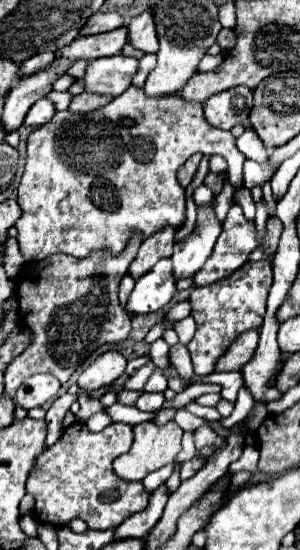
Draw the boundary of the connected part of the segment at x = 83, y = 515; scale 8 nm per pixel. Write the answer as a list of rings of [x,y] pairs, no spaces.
[[[75,422],[65,428],[63,436],[57,440],[55,446],[41,452],[35,460],[35,466],[27,480],[27,494],[35,498],[35,518],[41,524],[53,524],[53,526],[65,526],[73,518],[81,518],[91,530],[109,530],[117,528],[125,518],[131,514],[137,514],[147,508],[147,490],[141,482],[127,482],[121,480],[113,472],[113,460],[127,452],[133,442],[133,430],[129,424],[109,424],[101,432],[89,432],[89,428],[83,422]]]

